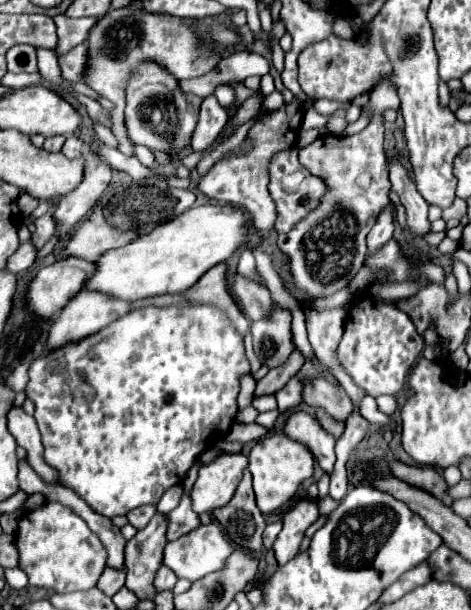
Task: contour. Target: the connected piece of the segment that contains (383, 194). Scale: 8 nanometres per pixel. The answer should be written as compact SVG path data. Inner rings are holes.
M388 79L380 81L372 93L370 103L366 105L374 111L370 125L358 135L338 137L338 135L322 135L310 145L300 149L300 163L318 177L324 177L328 185L328 197L314 209L300 225L296 225L290 233L278 237L278 247L292 261L292 275L298 293L308 297L328 297L336 291L350 285L354 275L364 265L366 255L366 235L376 221L376 213L388 205L388 161L382 147L384 141L384 109L398 109L400 99L396 89Z

